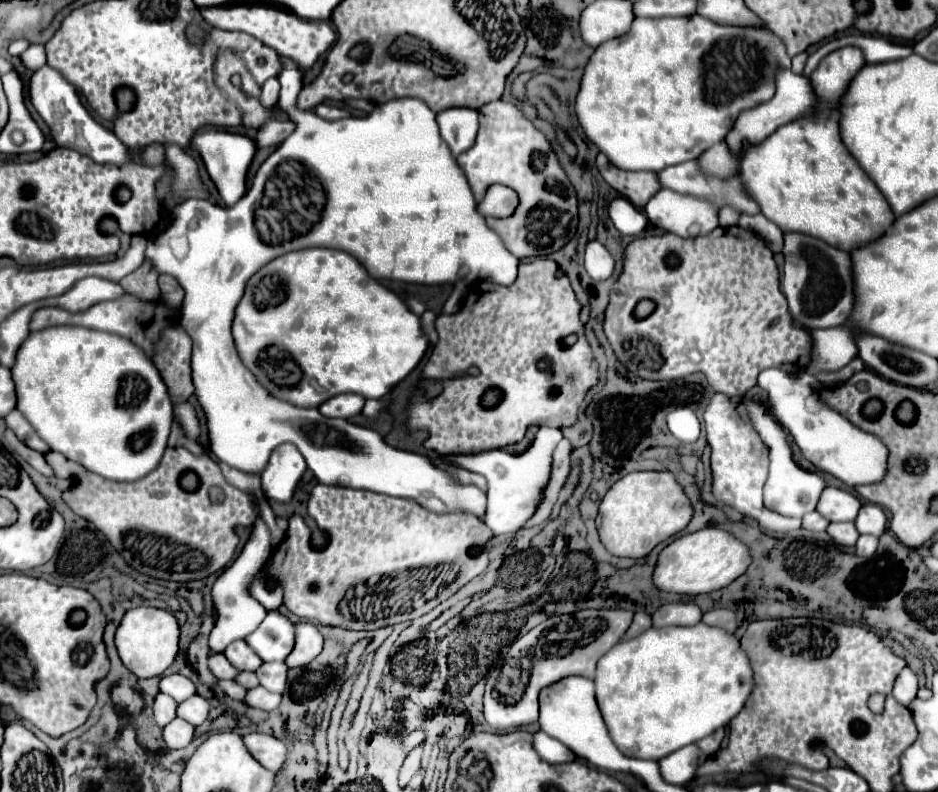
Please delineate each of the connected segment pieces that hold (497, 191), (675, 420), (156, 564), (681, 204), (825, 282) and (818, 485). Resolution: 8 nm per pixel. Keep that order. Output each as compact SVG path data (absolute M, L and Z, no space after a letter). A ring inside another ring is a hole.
M491 185L477 205L477 211L485 217L509 217L517 207L517 193L505 185Z
M677 407L667 415L667 427L681 443L695 443L699 439L699 419L689 407Z
M167 447L159 467L151 471L147 477L133 481L133 483L117 483L117 481L103 479L55 451L45 453L45 461L51 465L57 477L63 477L63 479L75 477L77 483L63 493L63 501L71 507L71 511L87 519L89 523L93 523L133 569L149 577L155 577L155 579L193 581L193 579L203 579L203 577L209 577L221 571L233 559L235 547L239 543L235 527L251 525L255 521L255 509L251 503L251 495L229 485L225 477L221 475L221 469L211 457L197 457L189 453L185 447ZM187 471L195 471L199 477L199 487L191 493L179 485L179 479Z
M661 189L649 199L649 223L679 237L707 235L717 227L717 209L697 197Z
M785 233L785 267L783 267L783 293L789 301L793 321L807 329L825 329L845 323L853 309L853 279L849 253L829 247L821 239L809 235Z
M743 401L747 405L747 411L751 415L751 421L753 421L753 427L757 429L757 433L761 435L763 443L767 443L769 447L769 459L771 459L771 465L769 465L769 477L767 477L767 483L763 487L763 503L769 511L775 511L779 515L785 515L785 517L803 517L805 513L813 511L815 505L817 505L817 499L825 487L825 481L821 475L817 473L809 473L809 471L803 471L801 467L797 467L791 459L791 447L787 443L787 437L785 437L785 431L781 429L781 425L775 423L775 419L771 417L771 413L761 405L761 403L755 403L755 401Z

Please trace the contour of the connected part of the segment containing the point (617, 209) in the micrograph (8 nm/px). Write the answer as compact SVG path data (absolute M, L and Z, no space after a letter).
M615 197L609 203L609 217L621 235L639 235L647 227L647 217L625 197Z

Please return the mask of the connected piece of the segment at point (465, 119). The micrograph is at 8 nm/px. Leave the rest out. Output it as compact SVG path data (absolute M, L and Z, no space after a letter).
M451 107L437 113L437 123L441 137L449 145L451 153L457 157L475 143L477 135L477 111L467 107Z

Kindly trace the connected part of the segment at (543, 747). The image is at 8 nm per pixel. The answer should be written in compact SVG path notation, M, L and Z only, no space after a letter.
M537 731L533 735L533 747L539 753L539 757L545 759L547 763L567 763L567 761L575 761L573 751L569 751L561 741L549 737L545 731Z

